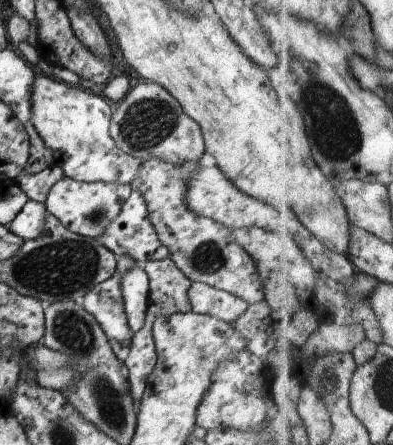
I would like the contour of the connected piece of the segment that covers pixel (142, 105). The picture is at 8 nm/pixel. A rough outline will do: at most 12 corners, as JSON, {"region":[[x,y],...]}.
{"region":[[156,82],[114,106],[118,151],[198,162],[199,124]]}

